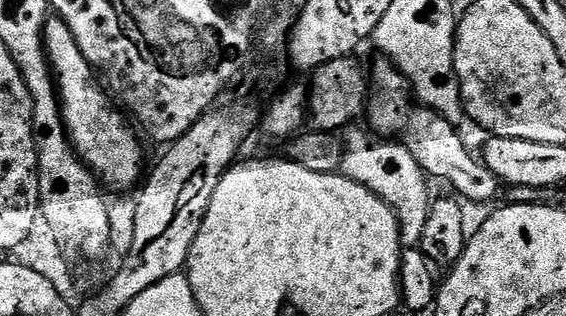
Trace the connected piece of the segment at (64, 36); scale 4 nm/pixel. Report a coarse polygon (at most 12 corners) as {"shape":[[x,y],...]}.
{"shape":[[47,17],[62,119],[107,191],[144,178],[126,127],[70,25]]}

